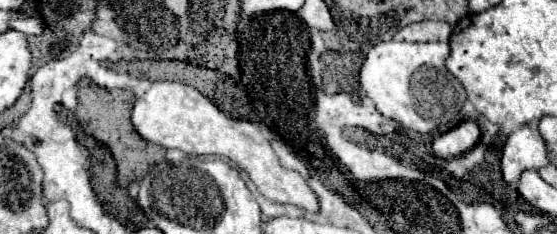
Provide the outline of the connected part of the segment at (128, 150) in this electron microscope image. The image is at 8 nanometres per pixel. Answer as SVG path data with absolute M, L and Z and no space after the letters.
M83 79L79 83L79 103L75 109L75 117L89 135L103 141L111 149L117 161L117 181L121 187L127 187L129 183L141 179L149 171L149 167L165 159L165 149L161 145L149 143L141 139L141 135L137 135L131 123L135 99L137 99L135 93L129 89L105 89L89 79Z

